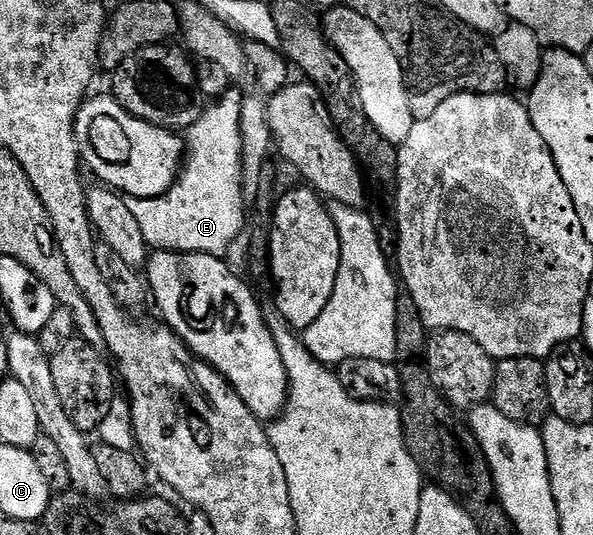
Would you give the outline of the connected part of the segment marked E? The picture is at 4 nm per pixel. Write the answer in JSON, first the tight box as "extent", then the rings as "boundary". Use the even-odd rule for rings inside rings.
{"extent":[125,97,244,253],"boundary":[[[224,97],[217,105],[209,104],[192,128],[186,133],[186,160],[177,177],[161,197],[125,196],[126,207],[130,207],[134,219],[138,219],[138,227],[142,227],[142,235],[149,246],[156,251],[173,253],[214,253],[224,252],[235,243],[244,229],[244,172],[242,171],[242,135],[240,127],[240,101],[236,97]]]}

